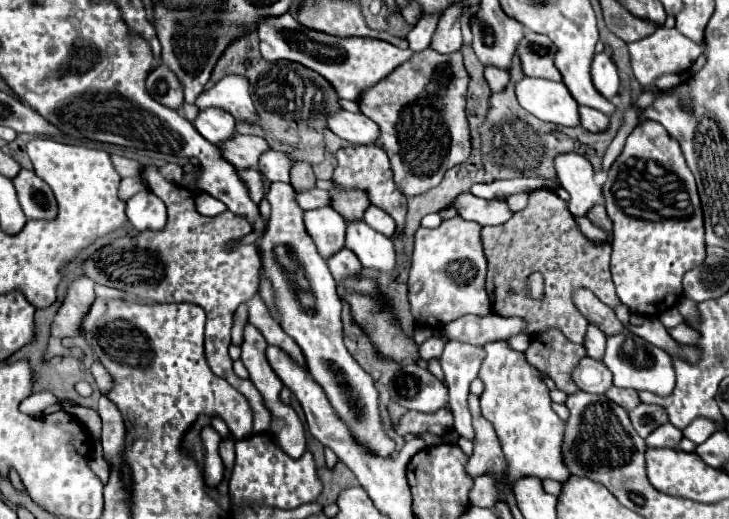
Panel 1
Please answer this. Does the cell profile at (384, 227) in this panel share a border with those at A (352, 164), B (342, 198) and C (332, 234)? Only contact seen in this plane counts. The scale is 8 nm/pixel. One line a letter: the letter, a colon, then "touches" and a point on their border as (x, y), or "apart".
A: touches (387, 213)
B: touches (364, 211)
C: apart

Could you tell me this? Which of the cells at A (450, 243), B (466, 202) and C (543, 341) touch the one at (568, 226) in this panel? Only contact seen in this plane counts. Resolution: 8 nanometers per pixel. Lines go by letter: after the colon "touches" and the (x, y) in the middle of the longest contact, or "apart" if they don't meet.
A: touches (487, 269)
B: touches (500, 224)
C: touches (562, 334)

